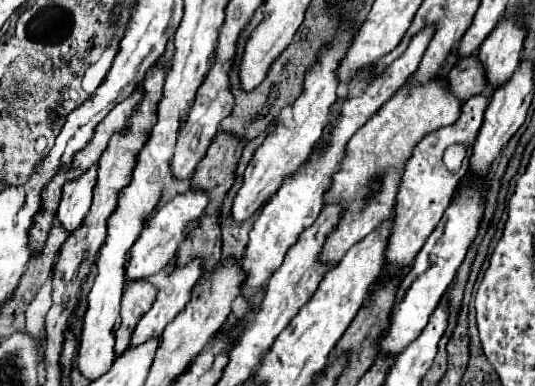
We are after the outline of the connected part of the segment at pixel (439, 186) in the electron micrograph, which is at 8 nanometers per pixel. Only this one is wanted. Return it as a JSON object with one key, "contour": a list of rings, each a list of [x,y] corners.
{"contour":[[[478,95],[470,97],[462,105],[462,113],[454,125],[448,125],[444,129],[436,129],[434,133],[428,133],[422,137],[422,141],[414,147],[414,153],[410,155],[410,161],[406,161],[406,169],[402,175],[402,185],[396,197],[396,217],[394,217],[394,231],[390,235],[388,243],[388,253],[386,253],[386,275],[392,273],[392,269],[400,269],[412,263],[416,257],[418,249],[422,249],[422,241],[434,231],[434,225],[442,219],[442,213],[452,201],[452,195],[456,193],[456,187],[460,179],[468,173],[468,161],[470,161],[470,151],[466,159],[462,161],[462,167],[456,173],[450,173],[442,161],[444,151],[454,145],[454,143],[474,143],[474,137],[478,137],[478,129],[482,125],[484,111],[488,107],[488,97]]]}

